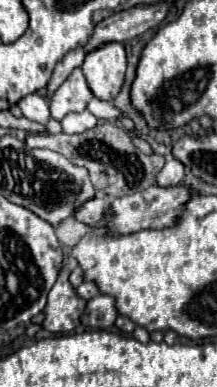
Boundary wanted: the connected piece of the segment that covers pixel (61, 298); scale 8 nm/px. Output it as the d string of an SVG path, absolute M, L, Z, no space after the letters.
M62 269L58 281L48 293L48 303L44 309L46 319L42 327L50 333L68 333L80 325L80 315L84 311L86 301L76 295L74 287L68 281L68 275L70 271Z

